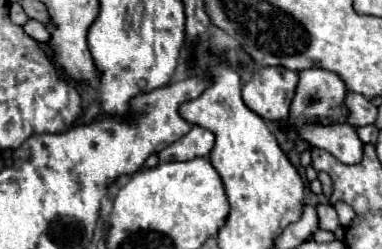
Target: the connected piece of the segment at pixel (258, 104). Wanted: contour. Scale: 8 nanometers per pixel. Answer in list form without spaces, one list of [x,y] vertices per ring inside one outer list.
[[[285,67],[257,69],[243,85],[245,105],[269,123],[285,121],[297,87],[297,73]]]

